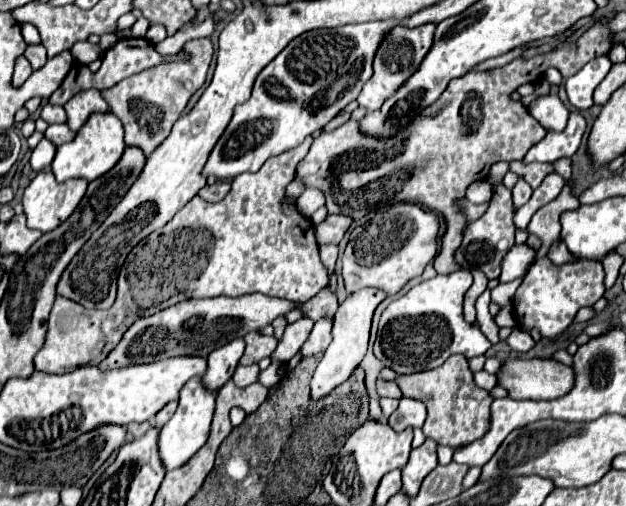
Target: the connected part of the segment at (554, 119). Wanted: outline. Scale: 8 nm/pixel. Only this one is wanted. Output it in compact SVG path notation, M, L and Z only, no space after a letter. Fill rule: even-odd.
M557 94L539 96L529 104L529 112L543 124L545 130L555 130L555 132L565 128L569 116L569 108Z

